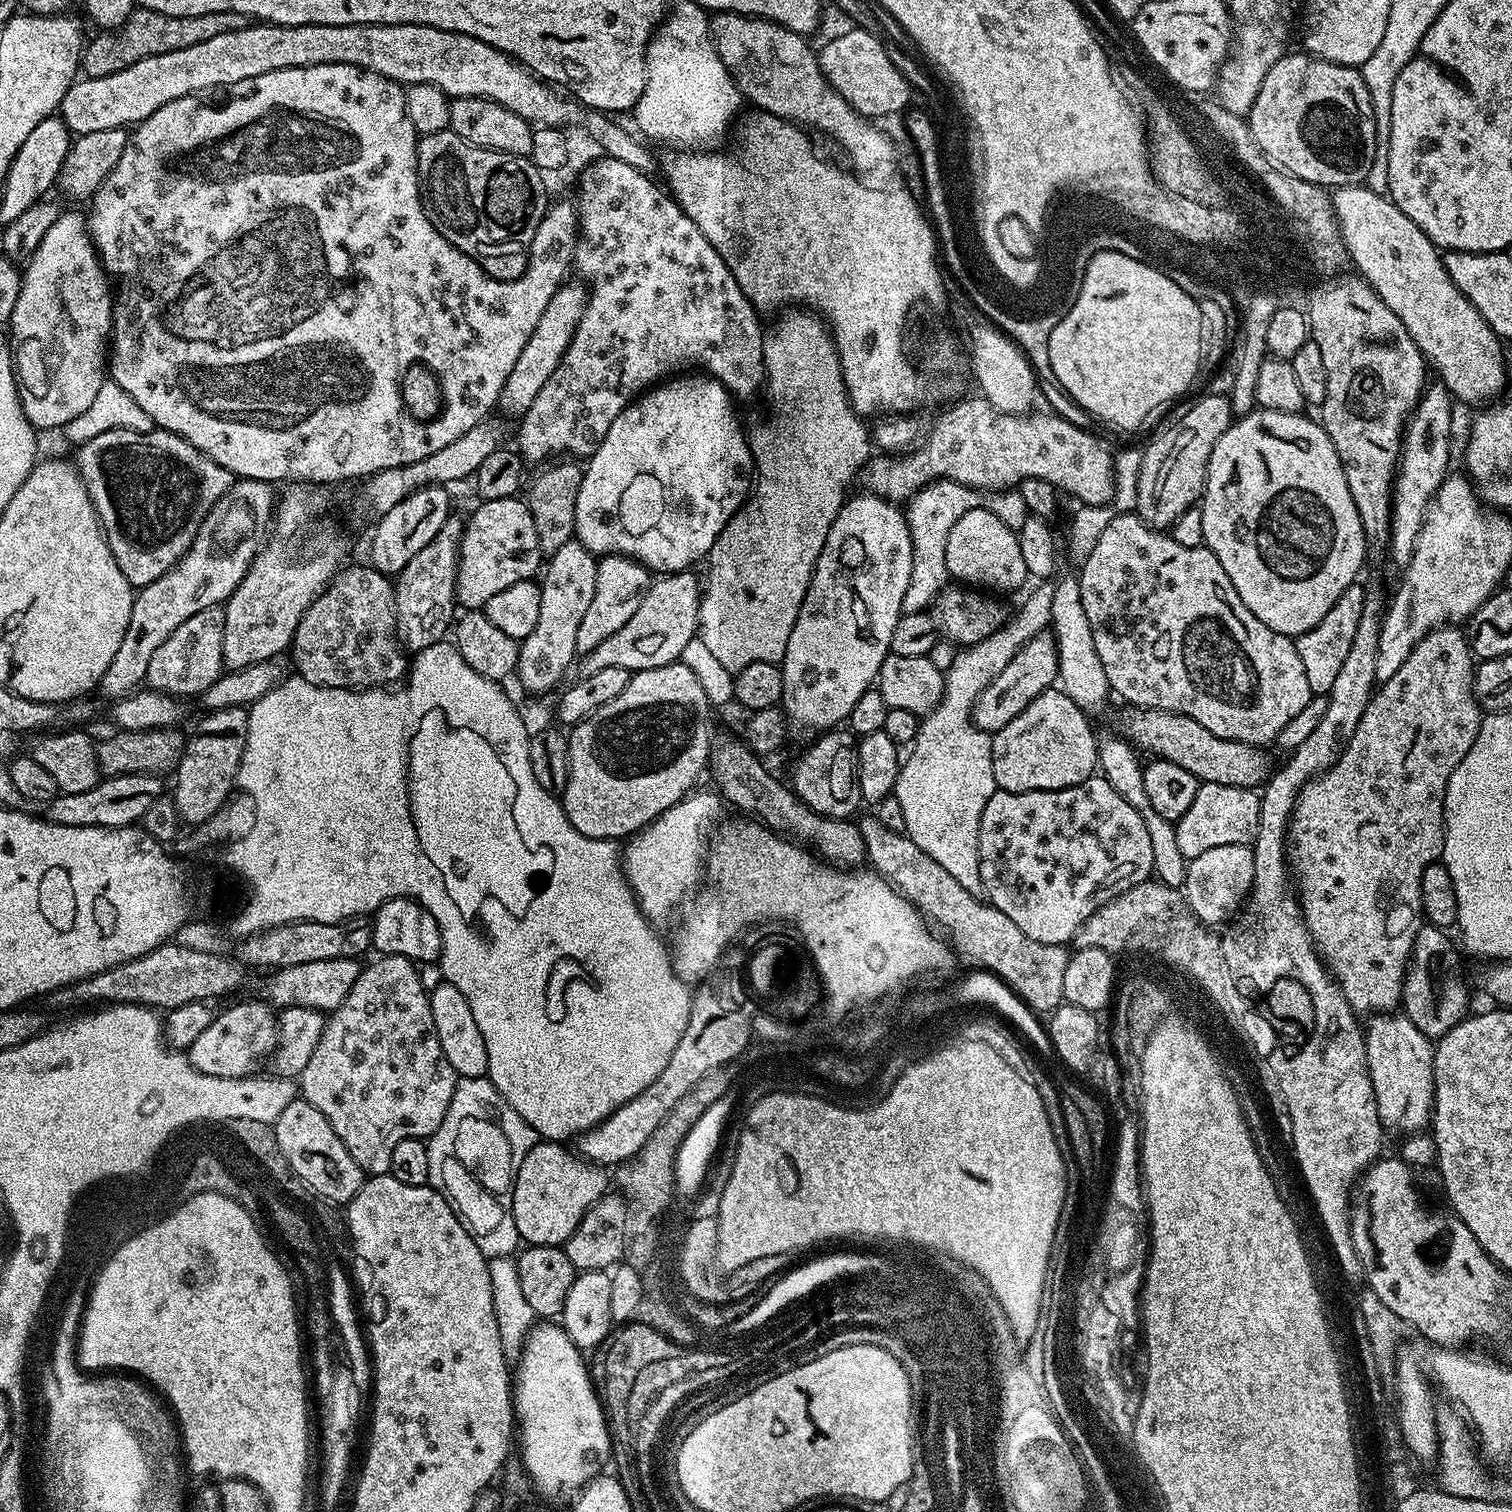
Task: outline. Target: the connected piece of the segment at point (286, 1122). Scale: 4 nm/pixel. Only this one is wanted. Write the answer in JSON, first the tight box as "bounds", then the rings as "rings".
{"bounds":[275,1098,366,1206],"rings":[[[298,1098],[290,1102],[286,1110],[282,1110],[280,1117],[275,1120],[275,1130],[278,1146],[293,1174],[316,1196],[336,1206],[347,1205],[348,1201],[355,1198],[364,1185],[366,1174],[358,1162],[350,1158],[350,1150],[346,1150],[342,1138],[334,1134],[334,1126],[326,1122],[326,1114],[322,1114],[322,1110],[314,1110],[310,1102]]]}

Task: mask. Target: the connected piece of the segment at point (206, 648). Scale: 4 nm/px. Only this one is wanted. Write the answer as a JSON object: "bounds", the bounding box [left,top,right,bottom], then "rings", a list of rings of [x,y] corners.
{"bounds":[147,607,225,698],"rings":[[[223,607],[207,608],[194,618],[186,618],[158,650],[154,650],[154,658],[150,658],[147,687],[154,692],[165,692],[168,696],[185,698],[199,697],[225,671],[222,658],[222,634],[224,633]]]}

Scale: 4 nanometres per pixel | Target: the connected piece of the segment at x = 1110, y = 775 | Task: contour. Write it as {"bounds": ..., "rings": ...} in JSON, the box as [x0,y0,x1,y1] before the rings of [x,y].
{"bounds":[1096,731,1186,888],"rings":[[[1101,731],[1096,741],[1099,771],[1104,779],[1110,782],[1110,786],[1114,786],[1114,790],[1118,790],[1118,794],[1122,794],[1122,798],[1126,798],[1126,802],[1130,802],[1130,806],[1134,806],[1134,810],[1138,810],[1138,814],[1142,814],[1142,818],[1146,822],[1146,834],[1150,834],[1150,847],[1154,850],[1152,870],[1155,879],[1171,888],[1180,888],[1185,878],[1186,861],[1182,850],[1178,850],[1176,825],[1173,821],[1162,818],[1162,814],[1157,814],[1154,806],[1150,806],[1150,797],[1146,795],[1144,789],[1144,768],[1139,760],[1141,757],[1138,755],[1137,749],[1129,744],[1123,735],[1113,732],[1103,733]]]}

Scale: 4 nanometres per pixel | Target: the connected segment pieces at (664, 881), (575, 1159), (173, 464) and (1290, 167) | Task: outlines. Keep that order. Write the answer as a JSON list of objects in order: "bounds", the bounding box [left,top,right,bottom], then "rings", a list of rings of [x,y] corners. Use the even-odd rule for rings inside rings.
[{"bounds":[623,791,722,926],"rings":[[[693,791],[645,828],[633,832],[623,845],[624,877],[628,879],[642,914],[653,926],[666,923],[672,911],[683,902],[684,895],[695,893],[701,887],[710,837],[721,819],[722,800],[715,791],[700,791]]]},{"bounds":[512,1139,608,1246],"rings":[[[541,1139],[522,1158],[522,1166],[518,1166],[518,1178],[512,1191],[512,1213],[514,1226],[518,1226],[518,1234],[525,1245],[562,1246],[578,1230],[578,1222],[590,1210],[594,1202],[605,1195],[608,1182],[604,1177],[605,1169],[584,1159],[571,1147],[563,1143]]]},{"bounds":[75,430,234,590],"rings":[[[106,430],[106,434],[98,434],[98,438],[90,438],[90,442],[79,445],[75,452],[76,470],[88,488],[92,509],[104,529],[114,562],[118,562],[118,570],[126,574],[136,590],[154,582],[154,578],[162,578],[166,570],[184,557],[184,551],[194,542],[208,511],[234,483],[231,472],[215,464],[181,436],[163,430]]]},{"bounds":[1246,50,1376,190],"rings":[[[1300,50],[1294,52],[1274,62],[1274,66],[1270,66],[1270,74],[1262,78],[1262,90],[1258,90],[1258,98],[1254,98],[1254,106],[1246,117],[1254,140],[1258,142],[1262,152],[1272,160],[1273,164],[1283,168],[1291,176],[1297,176],[1306,182],[1314,182],[1329,190],[1345,188],[1351,184],[1363,185],[1367,181],[1364,179],[1376,168],[1376,123],[1374,122],[1374,106],[1370,106],[1370,90],[1366,90],[1366,82],[1362,78],[1360,69],[1348,68],[1345,64],[1335,64],[1317,56],[1307,55]]]}]

